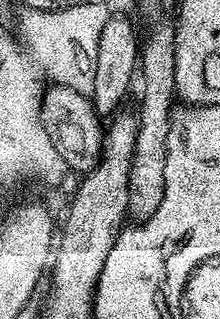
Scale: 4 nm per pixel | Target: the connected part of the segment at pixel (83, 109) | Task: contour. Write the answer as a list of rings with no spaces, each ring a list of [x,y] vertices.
[[[49,84],[42,93],[40,120],[44,122],[46,135],[50,135],[50,143],[54,143],[54,151],[58,151],[65,166],[77,169],[80,175],[95,168],[100,159],[100,148],[104,146],[105,126],[100,114],[92,106],[89,94],[79,93],[65,85]]]

